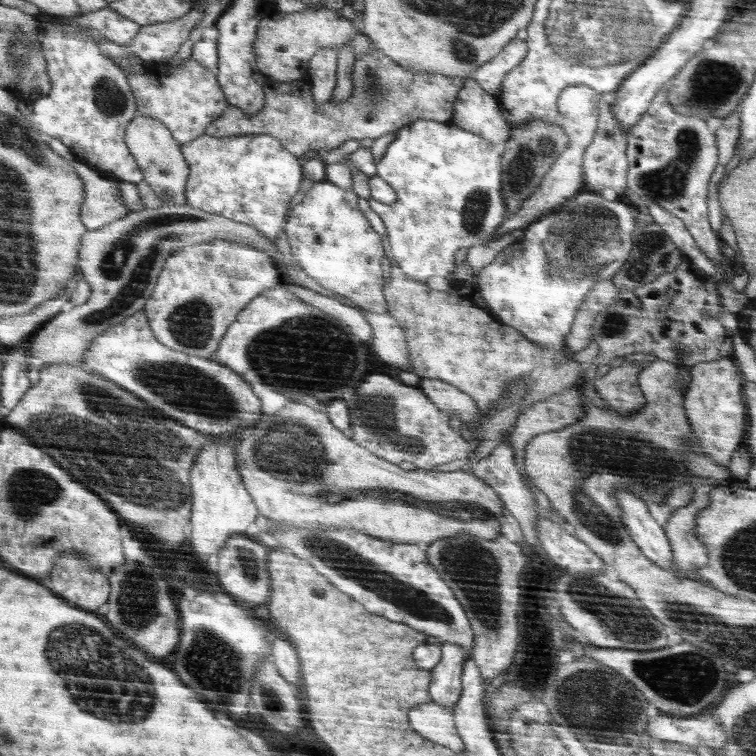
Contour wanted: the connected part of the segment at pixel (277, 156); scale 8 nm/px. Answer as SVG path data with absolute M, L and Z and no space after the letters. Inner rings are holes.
M266 134L210 136L183 145L193 173L187 184L188 205L254 227L276 242L288 215L290 199L303 180L304 165L282 142Z

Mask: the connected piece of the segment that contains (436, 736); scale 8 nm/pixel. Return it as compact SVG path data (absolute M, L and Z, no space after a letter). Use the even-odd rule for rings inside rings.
M434 702L420 704L408 712L408 719L410 727L424 738L441 744L456 754L464 752L462 739L453 720L452 709Z

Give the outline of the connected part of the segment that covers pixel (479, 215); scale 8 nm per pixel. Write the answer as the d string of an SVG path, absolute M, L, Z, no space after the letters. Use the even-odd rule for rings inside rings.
M418 119L409 125L404 125L397 130L396 138L389 144L386 153L377 164L377 175L383 178L396 191L397 200L392 204L382 204L374 198L368 199L370 208L376 212L386 225L386 240L388 240L388 257L391 261L395 261L401 268L406 277L416 280L417 282L426 283L430 276L434 274L442 277L450 276L450 272L454 270L454 254L458 252L458 248L471 248L485 243L494 236L494 232L498 230L498 226L502 224L502 220L506 218L506 202L502 194L502 181L504 180L504 167L501 162L502 149L495 147L492 142L488 142L481 135L472 134L468 130L462 130L449 122L436 122L431 120Z

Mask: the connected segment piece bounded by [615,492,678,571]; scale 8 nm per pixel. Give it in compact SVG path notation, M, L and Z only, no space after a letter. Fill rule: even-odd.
M626 492L618 494L615 500L618 500L618 498L620 498L619 503L623 508L621 519L625 524L630 538L639 546L644 556L649 558L654 564L665 571L678 571L678 568L673 568L672 548L670 548L667 534L665 533L665 530L652 518L647 505L642 500L638 499L638 497L634 497L632 494L626 494Z

